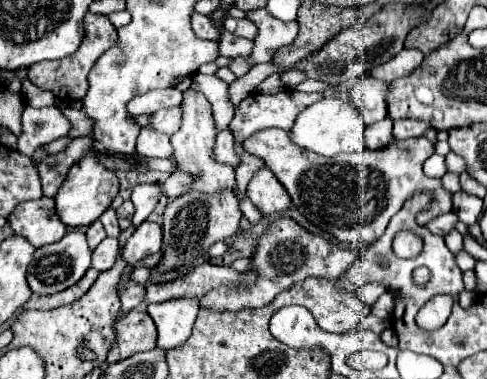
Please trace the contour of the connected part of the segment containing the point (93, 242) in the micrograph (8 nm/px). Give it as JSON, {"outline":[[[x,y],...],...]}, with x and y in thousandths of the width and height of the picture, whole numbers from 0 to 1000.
{"outline":[[[197,580],[193,591],[185,591],[181,607],[177,607],[177,623],[181,623],[181,644],[185,644],[185,654],[193,660],[193,654],[218,628],[218,612],[214,612],[214,602],[209,602],[209,586]]]}

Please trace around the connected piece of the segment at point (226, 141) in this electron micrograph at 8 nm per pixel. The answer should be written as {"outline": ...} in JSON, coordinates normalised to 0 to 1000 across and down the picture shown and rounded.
{"outline":[[[468,343],[448,348],[435,412],[439,412],[452,433],[464,433],[464,438],[476,438],[476,443],[485,443],[485,438],[493,433],[493,417],[489,417],[489,406],[485,406],[485,396],[480,396],[480,364],[476,364],[476,354],[472,354]]]}

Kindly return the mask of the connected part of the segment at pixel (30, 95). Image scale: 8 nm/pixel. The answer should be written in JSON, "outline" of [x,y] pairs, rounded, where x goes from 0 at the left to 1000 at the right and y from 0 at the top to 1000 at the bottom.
{"outline":[[[62,211],[45,216],[45,253],[53,259],[53,274],[66,285],[86,285],[86,280],[111,280],[115,259],[94,243],[94,237],[78,237]]]}

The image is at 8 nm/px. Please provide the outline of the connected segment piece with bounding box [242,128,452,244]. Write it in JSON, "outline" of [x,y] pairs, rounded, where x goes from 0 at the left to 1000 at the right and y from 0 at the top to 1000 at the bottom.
{"outline":[[[546,338],[509,359],[497,391],[509,406],[542,422],[542,433],[591,501],[604,544],[641,591],[710,644],[764,644],[776,633],[789,617],[801,575],[856,507],[883,507],[891,517],[879,549],[854,570],[860,596],[928,554],[928,512],[908,496],[903,475],[879,470],[867,454],[871,422],[891,401],[891,380],[883,380],[875,364],[842,364],[830,380],[813,380],[805,369],[797,385],[776,396],[743,396],[665,417],[645,401],[628,401],[624,391],[608,391],[587,343]]]}

